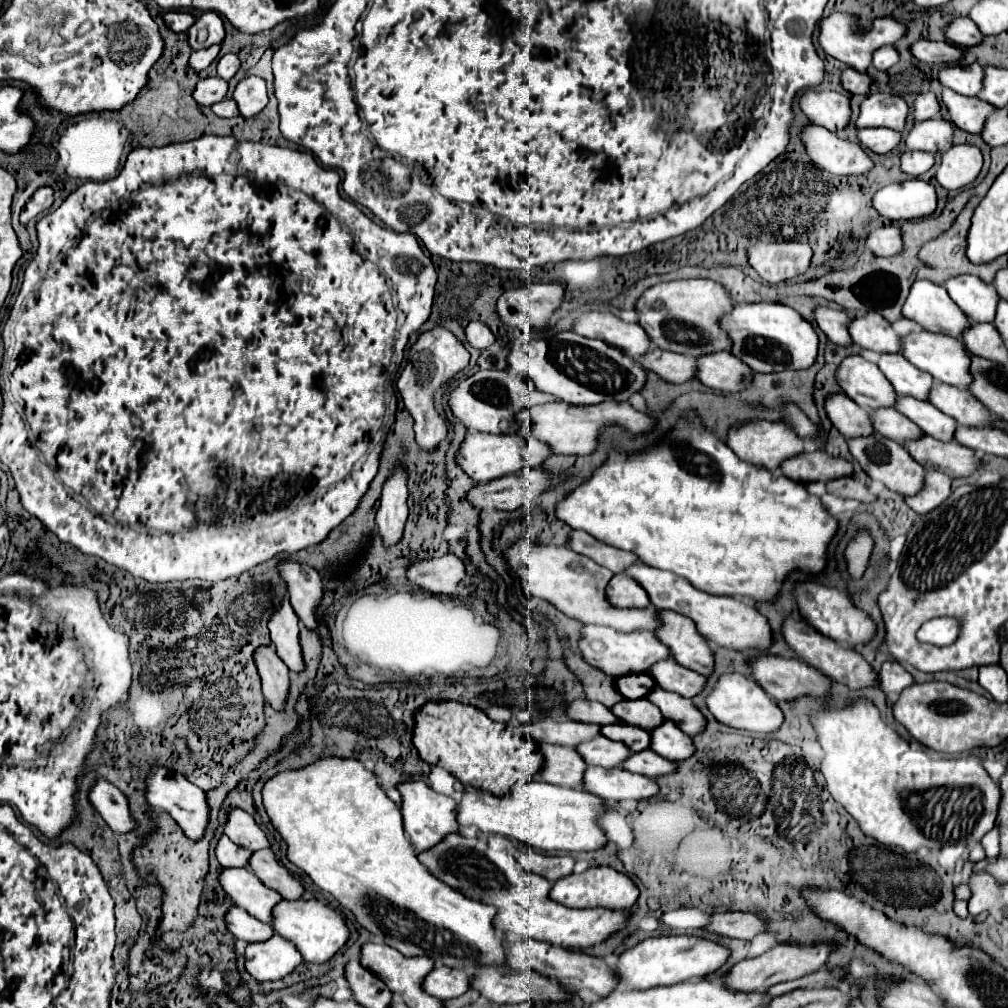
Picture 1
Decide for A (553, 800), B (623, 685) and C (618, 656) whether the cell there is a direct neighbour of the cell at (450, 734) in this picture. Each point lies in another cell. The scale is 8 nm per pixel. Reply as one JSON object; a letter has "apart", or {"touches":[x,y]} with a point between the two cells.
{"A":{"touches":[498,794]},"B":"apart","C":"apart"}

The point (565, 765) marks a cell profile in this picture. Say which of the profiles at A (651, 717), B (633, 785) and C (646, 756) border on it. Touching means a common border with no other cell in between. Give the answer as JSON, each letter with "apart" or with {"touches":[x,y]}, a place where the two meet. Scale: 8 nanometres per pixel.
{"A":"apart","B":{"touches":[582,778]},"C":"apart"}

